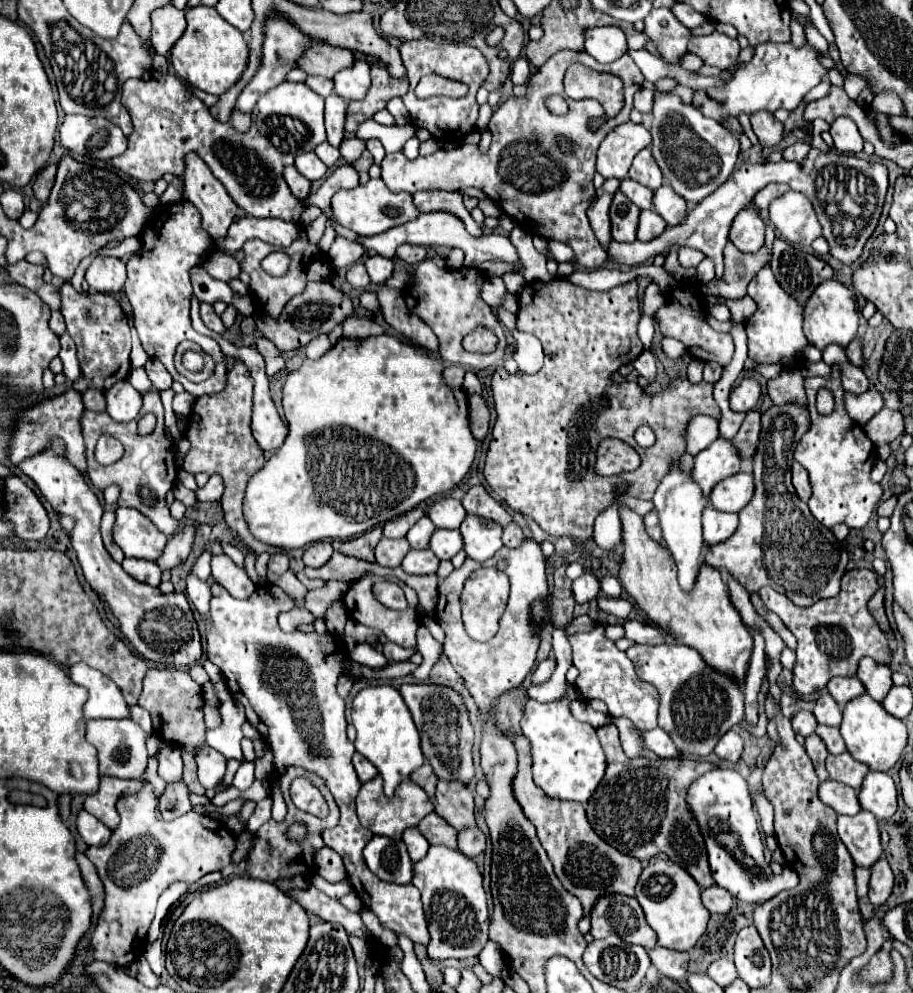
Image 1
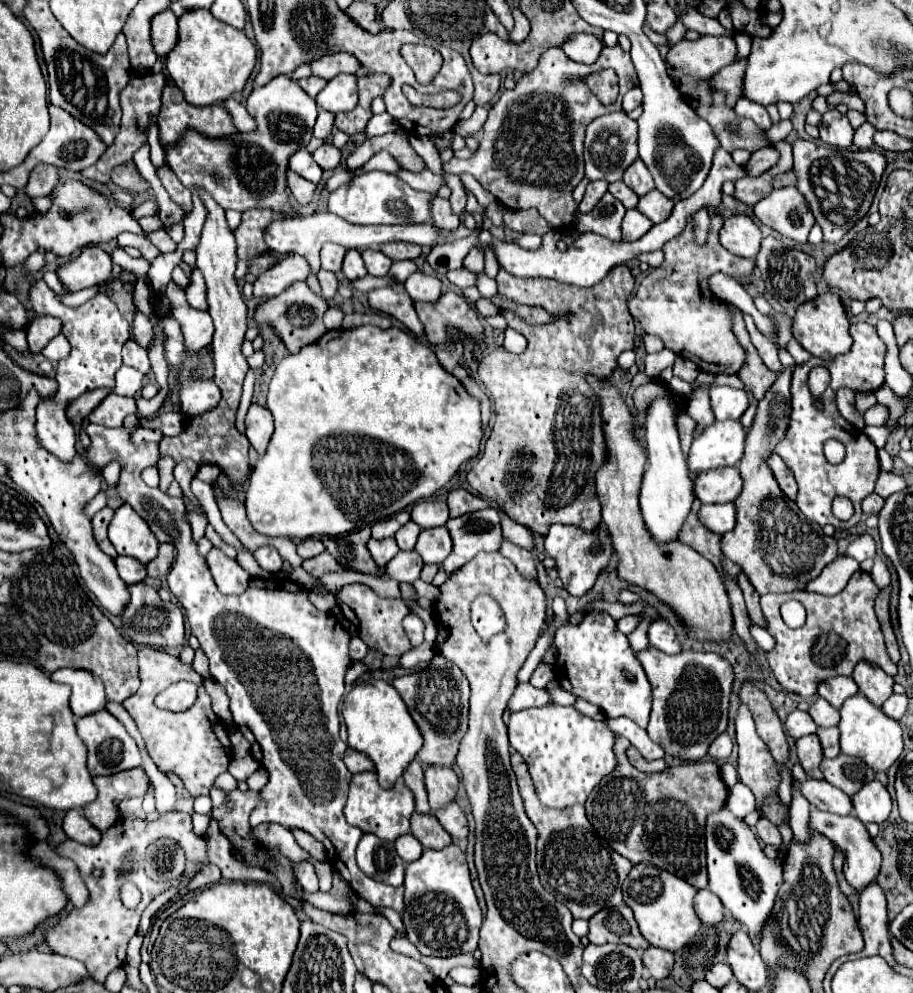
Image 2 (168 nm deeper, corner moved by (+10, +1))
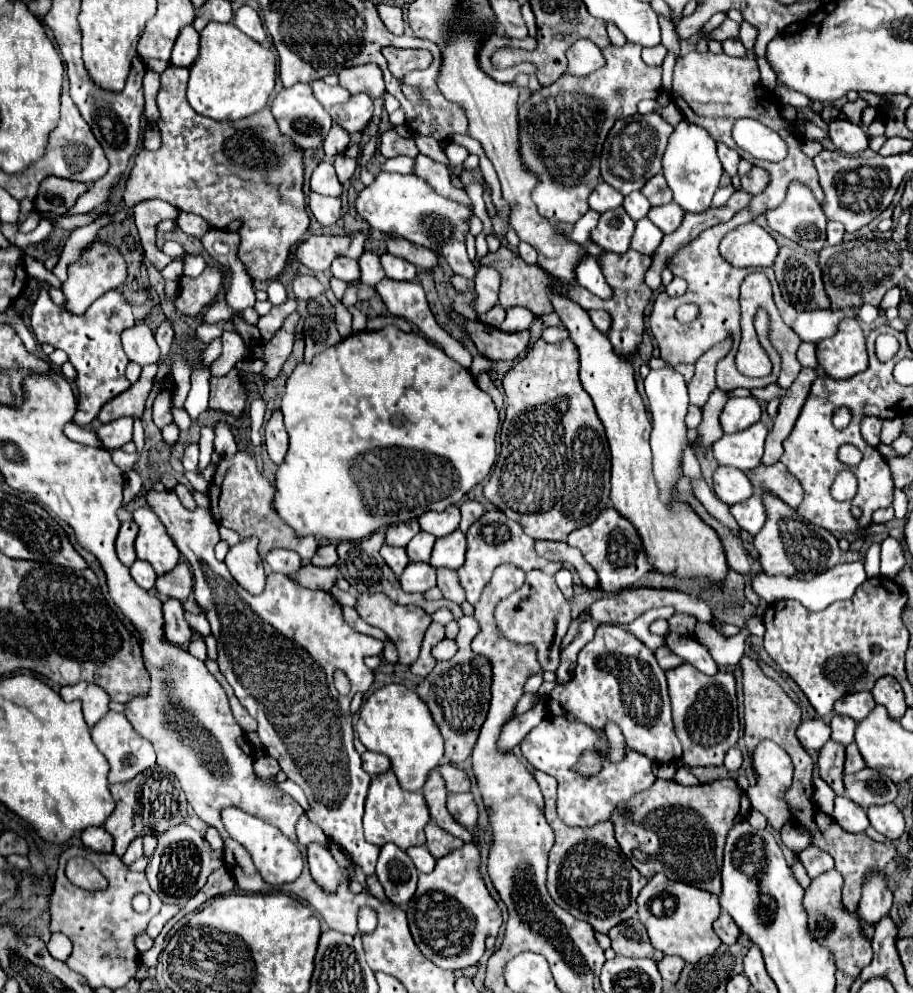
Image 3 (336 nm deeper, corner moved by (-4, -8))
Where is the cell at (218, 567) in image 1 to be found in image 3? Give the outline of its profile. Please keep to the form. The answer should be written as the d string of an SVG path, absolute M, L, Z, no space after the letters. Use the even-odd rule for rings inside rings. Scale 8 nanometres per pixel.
M247 538L233 546L225 556L225 564L235 582L239 582L239 586L243 586L249 594L263 592L265 566L263 558L257 554L257 538Z

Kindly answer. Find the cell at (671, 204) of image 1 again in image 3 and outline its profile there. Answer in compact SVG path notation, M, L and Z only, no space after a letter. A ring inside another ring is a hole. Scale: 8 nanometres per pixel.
M669 202L669 204L663 204L663 206L655 206L655 208L651 208L649 214L647 214L647 218L649 218L657 228L661 228L665 234L675 232L675 230L681 226L683 216L685 216L683 208L677 206L675 202Z

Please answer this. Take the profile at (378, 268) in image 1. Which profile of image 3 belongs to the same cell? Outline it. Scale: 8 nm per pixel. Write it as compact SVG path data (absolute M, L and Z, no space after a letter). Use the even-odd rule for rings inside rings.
M385 252L381 254L381 266L385 270L385 276L391 280L413 280L417 274L417 268L409 262L403 262L401 258Z

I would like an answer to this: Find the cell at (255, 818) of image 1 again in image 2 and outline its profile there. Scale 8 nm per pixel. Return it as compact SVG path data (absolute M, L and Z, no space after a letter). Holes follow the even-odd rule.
M89 423L89 425L85 427L85 433L87 433L87 435L91 437L91 441L93 441L93 445L91 445L91 449L89 449L89 459L91 459L91 465L97 465L97 467L105 467L111 459L117 459L117 461L121 463L121 479L119 479L119 485L117 485L119 497L121 497L125 503L129 503L133 509L137 509L137 513L147 521L147 525L151 527L151 531L155 533L155 537L157 537L161 543L171 543L171 545L175 547L177 555L179 555L179 557L175 557L175 563L173 563L173 567L171 567L171 571L169 571L169 575L167 575L171 593L175 595L175 599L179 601L179 605L185 609L185 617L187 617L187 621L189 621L191 633L199 639L201 649L205 651L205 655L207 655L209 661L211 661L211 675L227 689L227 695L229 695L229 699L231 699L231 713L233 713L233 721L235 721L237 729L243 733L245 739L253 741L253 749L257 751L257 761L269 771L269 783L265 785L265 789L260 790L261 803L252 811L249 818L250 824L261 825L261 823L274 822L279 825L285 825L285 827L299 827L299 829L305 829L307 833L311 833L313 837L317 837L317 841L321 841L321 843L325 845L327 861L345 877L345 881L349 881L351 889L353 889L357 895L361 895L363 899L367 899L371 905L391 907L391 909L395 909L395 911L401 913L401 909L405 907L405 903L403 903L403 887L389 887L389 885L385 885L385 883L379 883L379 881L367 877L367 875L357 867L357 863L355 863L355 849L357 849L357 843L359 843L359 839L361 839L363 833L361 833L361 829L351 827L351 825L345 821L345 815L343 815L343 807L345 807L345 801L347 801L347 791L349 791L351 773L349 773L349 769L347 769L345 763L343 763L343 753L345 753L347 745L339 739L339 715L337 715L337 707L339 707L339 701L341 701L341 695L343 695L343 689L345 689L343 677L345 677L347 669L349 669L351 663L353 663L351 657L349 657L349 641L351 641L349 631L345 631L345 629L341 627L341 623L339 623L331 613L323 613L323 611L315 609L315 605L309 601L307 589L305 589L303 585L291 581L289 577L283 577L283 585L277 583L277 581L273 581L273 579L251 579L249 589L247 589L243 595L237 595L237 597L233 597L233 595L231 595L231 597L229 597L229 595L223 595L223 593L217 589L215 581L213 581L213 575L211 575L211 571L209 571L209 567L207 567L205 557L199 555L199 551L197 551L197 545L195 545L193 533L191 533L191 525L189 525L189 521L187 521L187 509L185 509L183 499L181 499L181 497L169 497L169 495L163 493L161 489L151 489L151 487L147 487L147 485L143 483L141 471L143 471L147 465L157 465L159 449L157 449L155 443L145 443L145 445L133 445L133 443L131 443L131 441L129 441L131 431L137 429L137 427L139 427L139 425L133 425L133 427L129 427L129 429L127 429L127 427L109 429L109 427L103 427L103 425L93 425L93 423Z

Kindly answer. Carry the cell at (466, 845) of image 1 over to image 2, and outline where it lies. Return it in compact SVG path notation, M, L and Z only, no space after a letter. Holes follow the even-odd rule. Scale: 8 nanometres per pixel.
M455 801L449 803L449 805L445 805L445 807L441 807L441 809L437 809L435 817L449 831L451 837L455 837L455 839L465 839L467 837L467 833L469 833L467 819L465 819L461 807Z

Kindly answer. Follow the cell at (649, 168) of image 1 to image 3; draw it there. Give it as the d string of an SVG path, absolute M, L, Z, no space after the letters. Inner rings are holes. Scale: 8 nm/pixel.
M655 174L651 180L647 180L647 184L643 186L641 194L649 200L651 206L661 206L661 204L669 204L673 200L671 190L663 178L663 174Z

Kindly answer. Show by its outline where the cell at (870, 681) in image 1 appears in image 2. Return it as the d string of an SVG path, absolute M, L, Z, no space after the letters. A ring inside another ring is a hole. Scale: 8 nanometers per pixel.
M859 661L853 671L853 681L857 683L859 691L875 705L881 707L889 695L893 693L893 677L889 677L883 669L869 661Z

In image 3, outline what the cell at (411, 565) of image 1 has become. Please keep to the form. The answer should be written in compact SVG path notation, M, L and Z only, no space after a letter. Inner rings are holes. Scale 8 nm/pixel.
M409 562L399 578L405 592L427 592L435 586L435 568L425 562Z

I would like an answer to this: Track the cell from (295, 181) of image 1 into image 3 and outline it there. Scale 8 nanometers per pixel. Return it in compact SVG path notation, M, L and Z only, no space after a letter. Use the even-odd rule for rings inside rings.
M311 192L309 194L309 208L311 208L311 212L313 212L313 216L317 218L319 224L333 224L333 222L339 220L341 200Z

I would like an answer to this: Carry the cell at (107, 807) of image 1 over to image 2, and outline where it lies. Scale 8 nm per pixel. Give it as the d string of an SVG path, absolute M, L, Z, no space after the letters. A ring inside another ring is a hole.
M141 767L107 777L93 777L93 781L99 795L93 803L83 807L83 813L101 833L117 821L117 809L123 799L143 797L151 785L149 777Z

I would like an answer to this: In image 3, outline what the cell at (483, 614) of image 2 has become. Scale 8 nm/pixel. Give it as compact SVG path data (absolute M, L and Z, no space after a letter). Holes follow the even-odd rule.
M541 570L527 572L527 580L515 592L515 596L505 598L495 608L495 622L503 638L511 642L519 642L519 644L529 644L529 642L535 644L543 670L553 670L553 672L557 670L559 644L571 624L571 614L569 614L569 602L561 594L553 576L547 576Z

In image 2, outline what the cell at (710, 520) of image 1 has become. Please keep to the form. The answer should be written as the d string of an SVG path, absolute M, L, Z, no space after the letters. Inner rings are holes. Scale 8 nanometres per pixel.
M715 503L715 505L701 505L699 519L715 533L727 533L735 527L735 505L733 503Z

